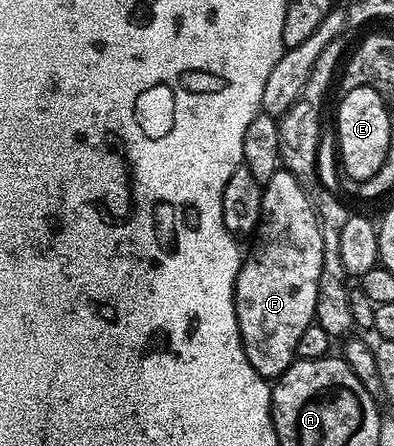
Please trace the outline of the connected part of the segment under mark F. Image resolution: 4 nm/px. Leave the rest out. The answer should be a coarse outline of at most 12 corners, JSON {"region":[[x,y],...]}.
{"region":[[281,167],[234,299],[250,367],[275,379],[313,324],[322,231]]}

